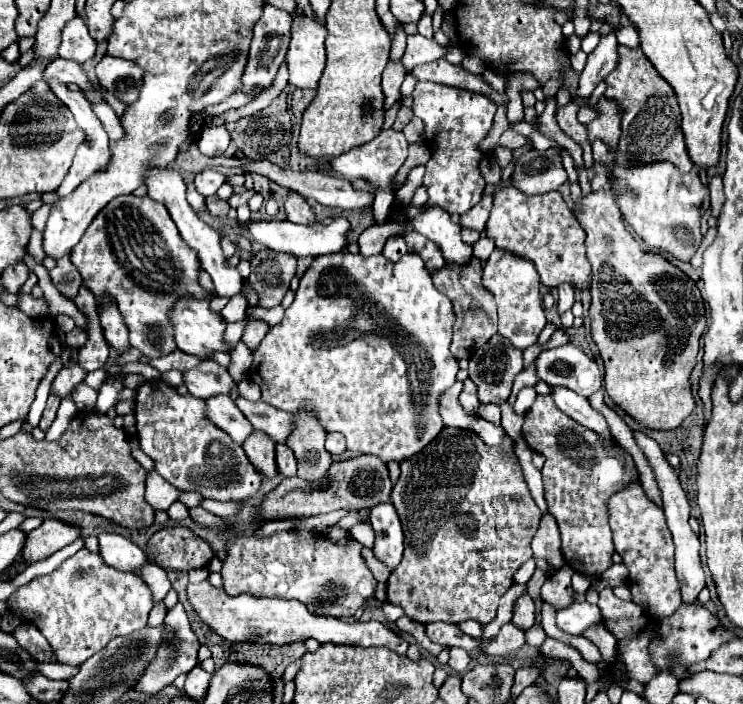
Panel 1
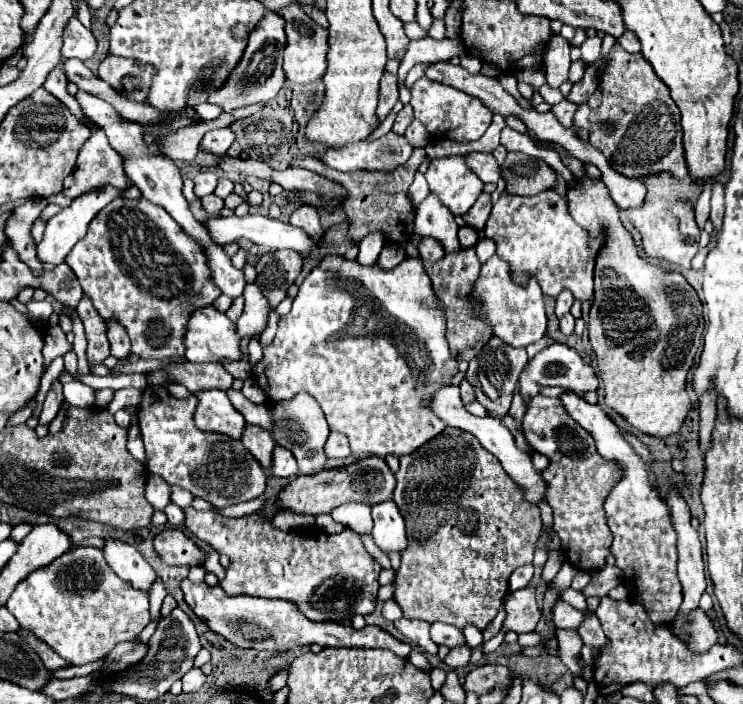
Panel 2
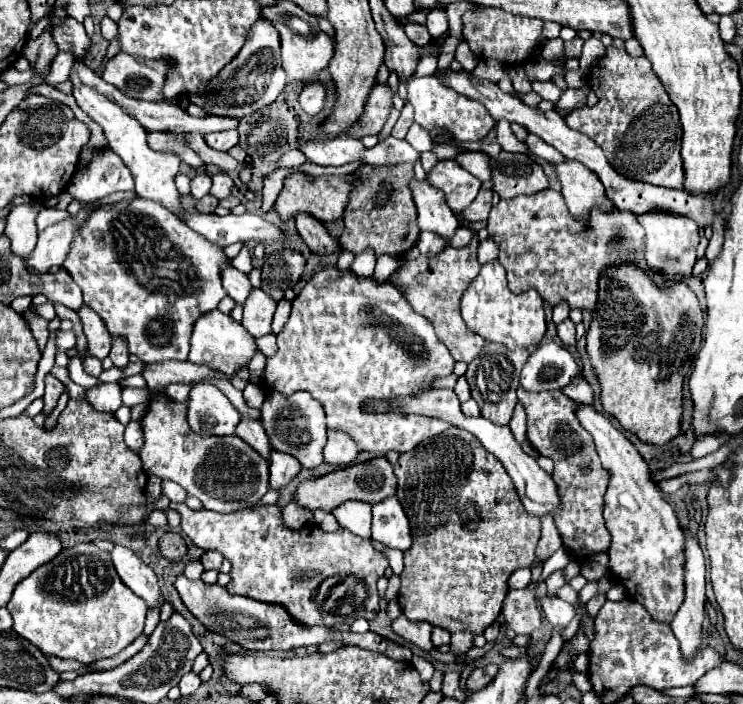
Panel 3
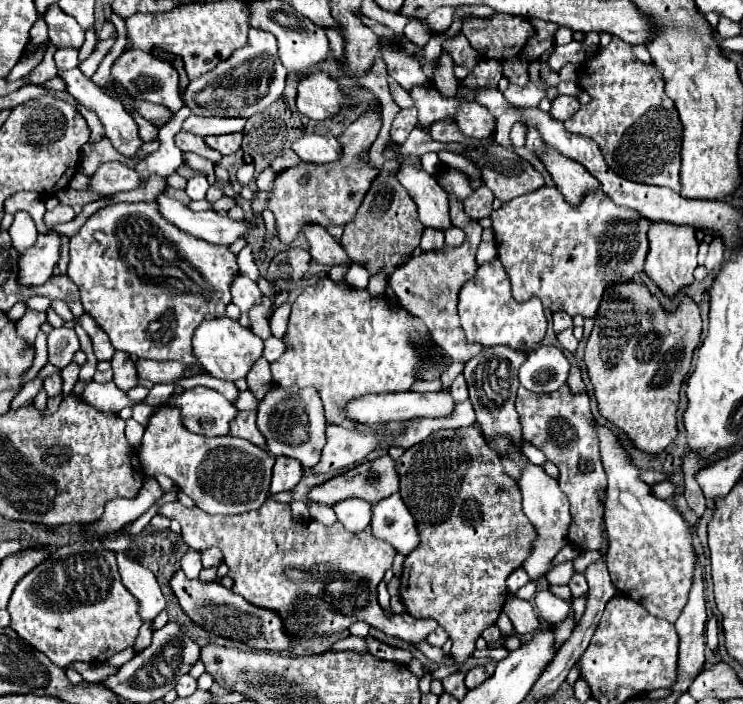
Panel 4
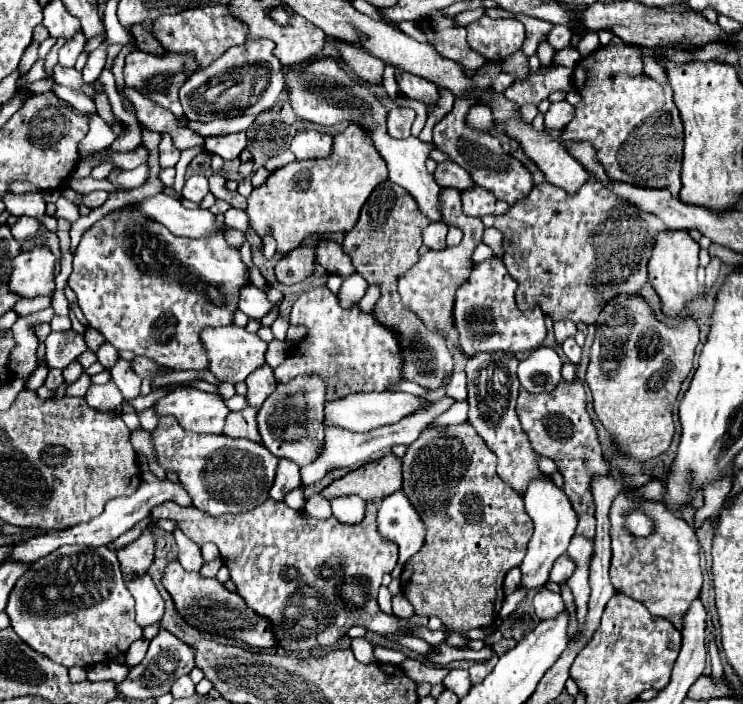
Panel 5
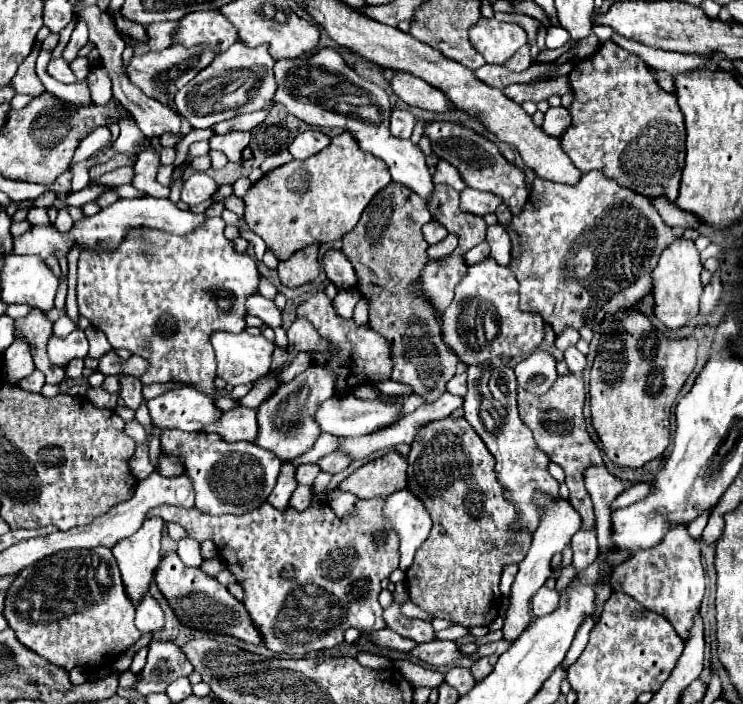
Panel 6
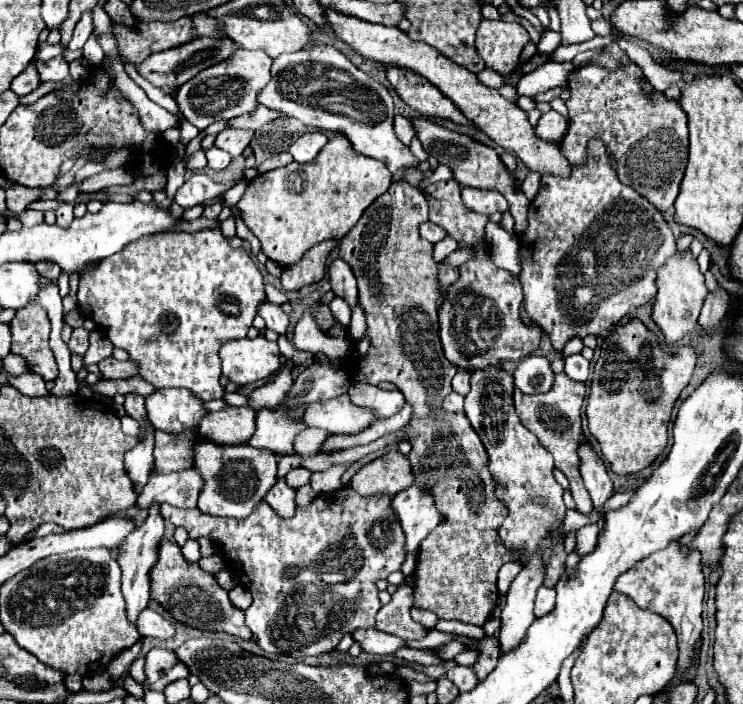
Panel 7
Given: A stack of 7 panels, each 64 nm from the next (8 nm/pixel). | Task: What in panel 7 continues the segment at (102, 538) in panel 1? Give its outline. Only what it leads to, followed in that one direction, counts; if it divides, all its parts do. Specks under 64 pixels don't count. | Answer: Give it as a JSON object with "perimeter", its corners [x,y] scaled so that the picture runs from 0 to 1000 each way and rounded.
{"perimeter":[[[197,864],[191,866],[186,878],[186,898],[191,903],[210,903],[210,906],[231,906],[234,903],[234,889],[221,881],[213,869]]]}

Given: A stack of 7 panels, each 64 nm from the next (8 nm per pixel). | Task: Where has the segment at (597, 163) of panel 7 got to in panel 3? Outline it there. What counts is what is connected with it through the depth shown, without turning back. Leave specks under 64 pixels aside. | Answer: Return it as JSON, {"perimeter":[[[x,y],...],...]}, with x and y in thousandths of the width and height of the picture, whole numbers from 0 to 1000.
{"perimeter":[[[732,270],[721,273],[716,278],[694,278],[689,284],[673,284],[659,307],[657,307],[657,330],[659,338],[670,347],[673,361],[670,372],[684,386],[684,403],[686,412],[694,418],[703,418],[705,412],[724,412],[732,429],[740,435],[751,435],[754,429],[762,429],[770,438],[778,440],[799,440],[805,426],[805,398],[808,389],[818,378],[834,378],[834,375],[859,375],[867,358],[867,324],[861,321],[856,304],[837,301],[837,298],[818,298],[813,301],[808,293],[799,293],[789,313],[775,313],[767,307],[764,293],[754,273]]]}

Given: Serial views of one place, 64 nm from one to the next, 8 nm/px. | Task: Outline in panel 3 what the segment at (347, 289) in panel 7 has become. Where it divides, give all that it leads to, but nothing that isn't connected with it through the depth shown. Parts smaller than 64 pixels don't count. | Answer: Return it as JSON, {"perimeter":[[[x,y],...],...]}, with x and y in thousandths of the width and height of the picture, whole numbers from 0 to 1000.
{"perimeter":[[[404,304],[398,310],[398,324],[401,324],[401,332],[406,335],[409,347],[420,355],[420,361],[447,361],[447,358],[458,355],[455,341],[450,341],[439,330],[433,315],[428,315],[425,310],[420,310],[415,304]]]}

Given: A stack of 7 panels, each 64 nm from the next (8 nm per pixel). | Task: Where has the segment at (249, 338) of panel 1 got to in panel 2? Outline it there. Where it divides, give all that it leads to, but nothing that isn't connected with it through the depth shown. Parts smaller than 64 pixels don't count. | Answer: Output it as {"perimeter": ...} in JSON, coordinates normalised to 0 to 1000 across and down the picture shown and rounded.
{"perimeter":[[[342,477],[342,480],[336,480],[336,489],[334,489],[334,503],[336,503],[336,520],[345,520],[345,514],[350,511],[350,506],[353,506],[353,491],[347,489],[347,477]]]}

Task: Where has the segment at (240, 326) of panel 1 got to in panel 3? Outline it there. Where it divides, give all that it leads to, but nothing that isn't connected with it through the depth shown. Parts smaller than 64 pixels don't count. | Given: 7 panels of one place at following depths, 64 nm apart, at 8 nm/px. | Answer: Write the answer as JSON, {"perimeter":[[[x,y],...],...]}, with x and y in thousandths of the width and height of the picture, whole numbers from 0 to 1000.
{"perimeter":[[[339,412],[336,423],[328,432],[328,455],[326,455],[326,460],[345,480],[358,477],[358,474],[366,472],[363,460],[366,460],[369,440],[371,440],[371,429],[361,418],[355,418],[353,412]]]}

